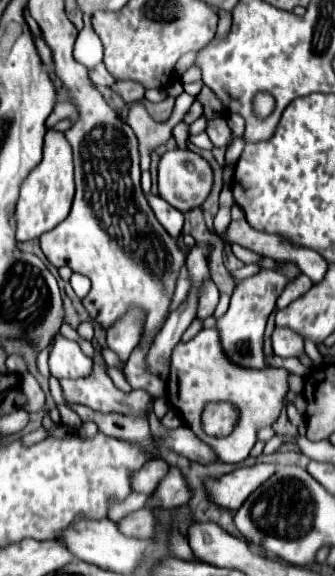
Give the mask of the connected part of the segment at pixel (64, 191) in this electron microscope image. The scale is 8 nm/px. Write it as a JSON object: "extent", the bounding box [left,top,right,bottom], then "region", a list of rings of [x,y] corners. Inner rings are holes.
{"extent":[16,129,74,241],"region":[[[48,129],[44,137],[44,157],[40,165],[30,171],[28,181],[24,181],[24,187],[20,189],[20,199],[16,205],[16,219],[18,219],[16,239],[30,241],[38,239],[42,233],[52,231],[58,223],[62,223],[68,217],[72,197],[74,197],[72,147],[62,131]]]}

